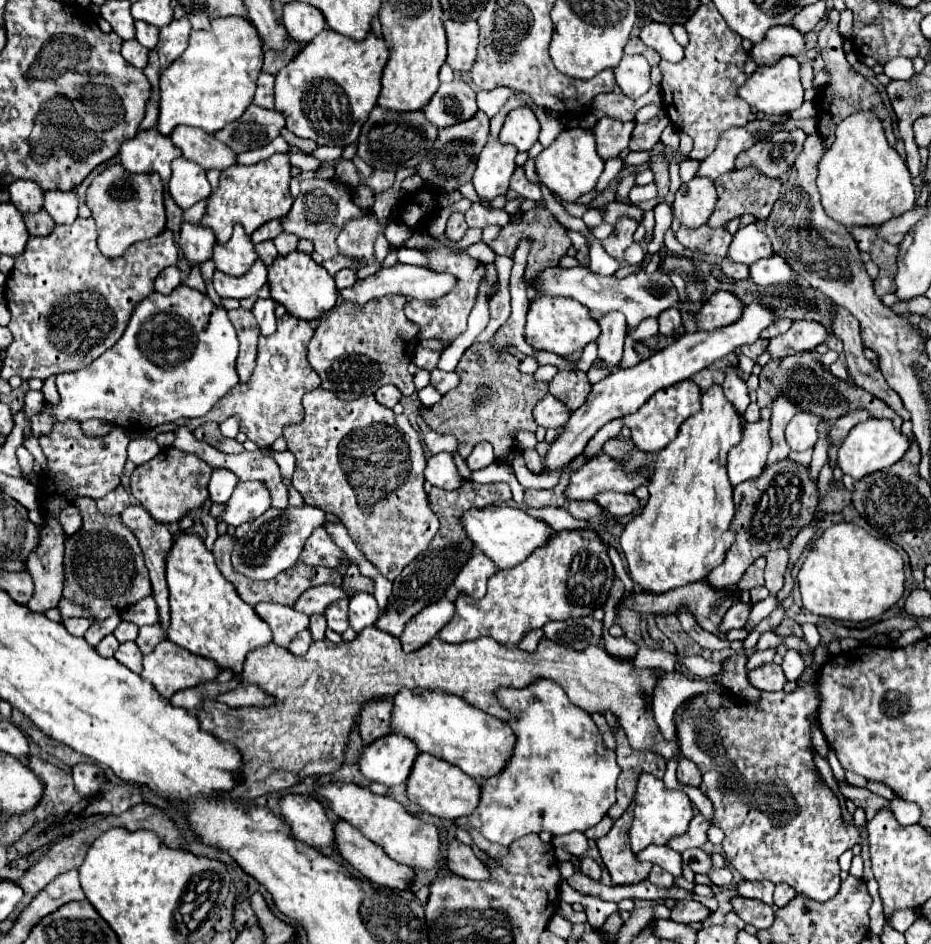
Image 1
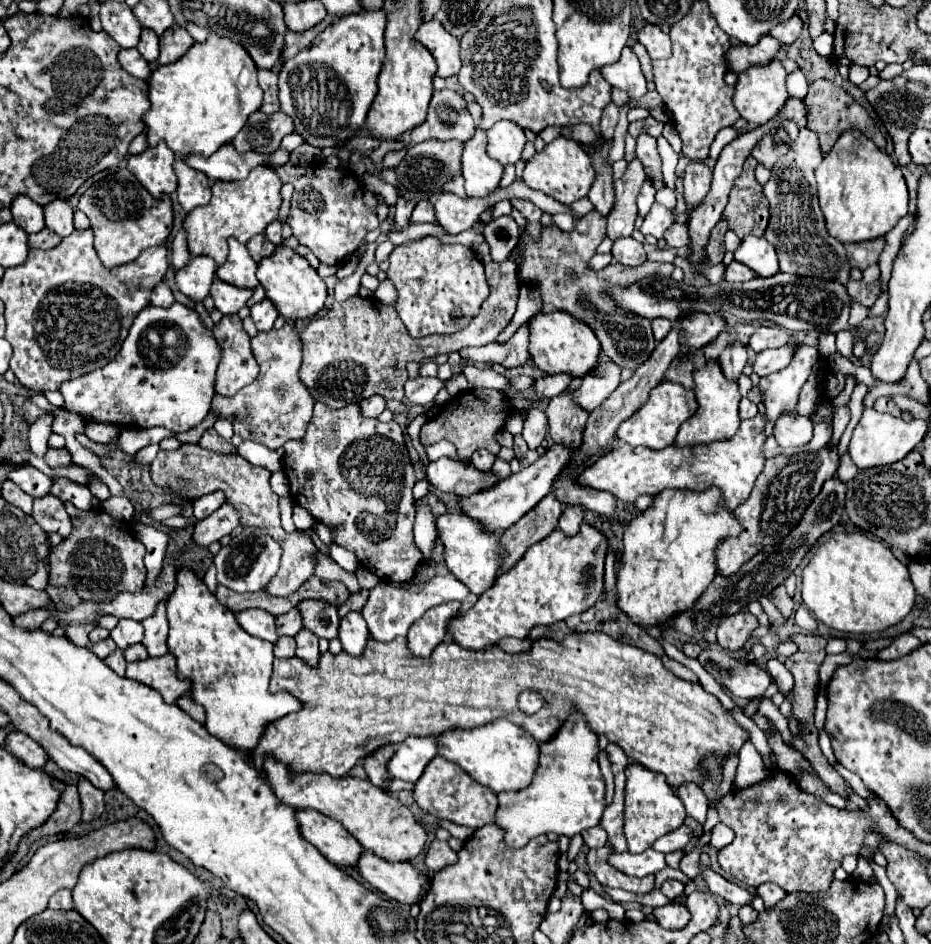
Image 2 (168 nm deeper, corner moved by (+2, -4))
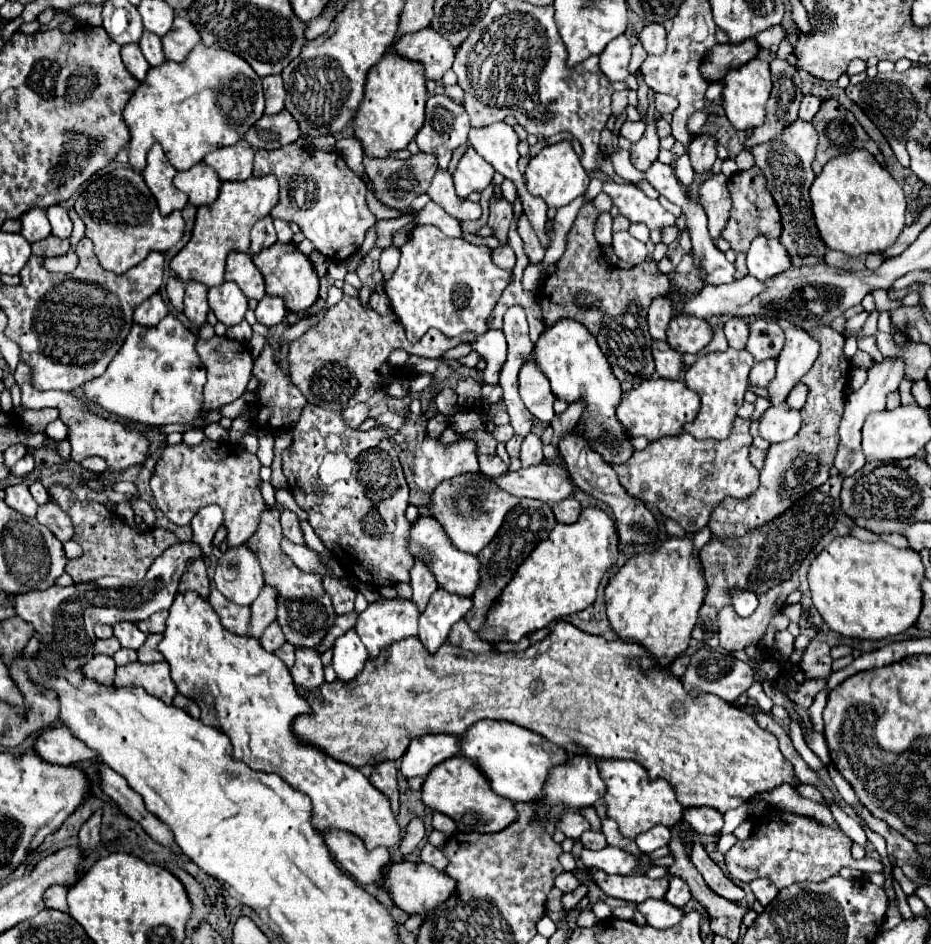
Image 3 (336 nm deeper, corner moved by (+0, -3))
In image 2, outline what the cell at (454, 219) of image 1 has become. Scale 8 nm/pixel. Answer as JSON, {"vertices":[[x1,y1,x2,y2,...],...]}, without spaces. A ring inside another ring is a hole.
{"vertices":[[498,188,488,198,460,198,452,192,442,192,438,196,438,200,434,202,436,220,450,234,460,234,460,232,472,228,476,224,476,220,480,220,480,214,488,206,494,206,498,200,504,200,502,188]]}

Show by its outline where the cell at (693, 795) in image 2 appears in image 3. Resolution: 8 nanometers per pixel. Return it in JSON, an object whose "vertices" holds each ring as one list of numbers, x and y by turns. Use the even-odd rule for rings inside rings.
{"vertices":[[692,807,684,811,684,821,688,821,696,833,704,833,704,835,714,835,724,825,722,815,712,807]]}

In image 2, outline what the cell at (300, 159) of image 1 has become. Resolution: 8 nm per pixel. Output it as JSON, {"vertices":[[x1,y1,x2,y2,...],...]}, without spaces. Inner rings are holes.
{"vertices":[[224,144,218,152,214,152,208,158,190,156,184,160,188,166,204,172,212,182,216,182,216,180,244,180,248,172,264,164,264,160,272,160,276,166,280,166,280,164,286,164,288,158,290,158,290,152,284,148,278,148,274,154,262,156,258,152,236,152,232,144]]}

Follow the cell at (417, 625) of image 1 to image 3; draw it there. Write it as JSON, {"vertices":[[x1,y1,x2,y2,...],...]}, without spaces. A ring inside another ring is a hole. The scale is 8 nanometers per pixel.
{"vertices":[[438,589,428,601,418,621,420,623,418,639,422,641,422,645,430,653,434,653,446,641,452,625,460,621,470,611,470,607,472,601,468,597]]}

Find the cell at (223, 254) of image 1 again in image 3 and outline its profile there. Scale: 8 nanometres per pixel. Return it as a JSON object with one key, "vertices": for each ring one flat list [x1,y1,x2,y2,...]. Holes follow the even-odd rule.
{"vertices":[[230,251,228,253,224,279,238,283,238,287,250,299,262,299,266,295,262,273,252,263,252,257,248,253,240,253,240,251]]}

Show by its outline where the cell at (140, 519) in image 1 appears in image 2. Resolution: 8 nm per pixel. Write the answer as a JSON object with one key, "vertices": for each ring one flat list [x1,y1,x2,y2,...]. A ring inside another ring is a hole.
{"vertices":[[160,602,154,616,142,620,144,626,144,640,142,644,148,650,150,658,164,656,168,652,166,638,168,638,168,620,166,620,166,602]]}

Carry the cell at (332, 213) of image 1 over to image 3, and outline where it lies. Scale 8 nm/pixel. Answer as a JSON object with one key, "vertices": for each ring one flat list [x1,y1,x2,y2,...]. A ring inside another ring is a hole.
{"vertices":[[288,145,272,151,258,149,254,159,254,177,262,177,268,173,274,173,280,183,280,201,272,209,272,217,294,221,304,233,304,237,314,243,314,249,332,261,346,261,360,249,360,245,364,243,364,235,376,223,376,217,366,203,364,179,358,177,352,169,348,169,348,165,338,153,326,153,314,147,298,147,298,145]]}

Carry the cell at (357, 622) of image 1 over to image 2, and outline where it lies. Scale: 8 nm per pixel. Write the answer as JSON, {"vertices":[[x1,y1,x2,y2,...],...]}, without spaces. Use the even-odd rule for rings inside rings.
{"vertices":[[350,612,340,620,338,640,342,642,342,650,350,656,360,656,364,652,368,642,368,628,360,612]]}

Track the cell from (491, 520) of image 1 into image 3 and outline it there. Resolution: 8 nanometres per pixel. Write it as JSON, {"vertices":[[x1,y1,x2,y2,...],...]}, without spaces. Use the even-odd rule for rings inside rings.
{"vertices":[[420,517,416,519,416,523,412,525,412,539,410,539,410,551,412,555,420,555,420,559,428,559,428,563,432,563,432,571,436,575,436,581,442,589,462,595,462,597,472,597,478,583,480,583,480,559,472,553,460,551,454,547,454,543,450,541,450,537,446,535,444,527,434,519,434,517]]}

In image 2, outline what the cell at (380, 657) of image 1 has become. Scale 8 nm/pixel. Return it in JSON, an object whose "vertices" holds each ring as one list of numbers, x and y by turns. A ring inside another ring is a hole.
{"vertices":[[602,632,566,636,564,642,540,638,528,652,520,654,506,654,496,646,486,650,468,650,446,638,428,658,412,656,406,646,406,638,396,638,392,642,378,642,370,638,362,656,350,656,346,652,332,656,326,652,320,656,318,668,306,666,298,658,276,658,270,690,288,690,304,702,304,708,272,722,266,728,252,752,252,764,260,772,264,756,274,756,276,760,288,764,294,772,346,776,358,760,370,756,370,752,386,744,398,744,408,736,440,736,452,728,476,728,496,718,514,722,542,744,556,736,558,728,572,712,582,710,582,716,592,732,604,734,608,742,618,744,632,762,664,774,666,782,672,788,678,788,688,782,698,786,704,784,708,780,708,770,702,768,702,762,710,756,724,762,730,752,740,752,742,744,750,738,748,730,744,730,732,714,722,708,718,698,708,694,700,684,674,676,658,656,622,644],[530,688,540,692,544,698,544,706,532,716,520,712,518,708,518,694]]}

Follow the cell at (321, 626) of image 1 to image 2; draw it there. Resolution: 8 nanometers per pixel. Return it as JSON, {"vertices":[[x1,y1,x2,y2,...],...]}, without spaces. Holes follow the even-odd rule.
{"vertices":[[308,630,298,632,298,636,296,636,296,656,300,660,304,660,304,664,310,664,310,666,318,664,318,658,320,658,318,638,312,632,308,632]]}

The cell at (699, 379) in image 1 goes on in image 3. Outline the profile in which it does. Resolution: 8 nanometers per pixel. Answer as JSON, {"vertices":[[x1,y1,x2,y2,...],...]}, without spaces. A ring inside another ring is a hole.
{"vertices":[[654,341,652,345,652,355,656,361,656,375,664,379,680,379,680,375,686,371,684,365,684,355,672,349,666,341]]}

